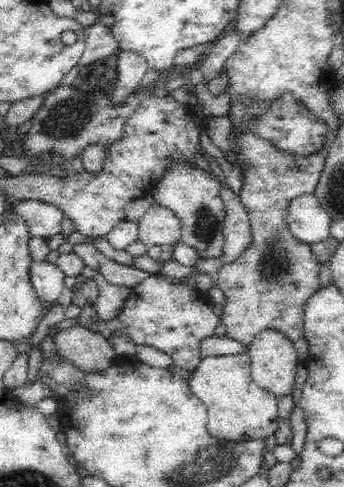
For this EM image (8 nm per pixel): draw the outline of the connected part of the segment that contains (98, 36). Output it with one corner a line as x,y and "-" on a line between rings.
97,19
90,27
84,29
86,47
80,60
59,83
60,86
72,84
81,67
91,65
97,59
106,58
111,53
118,52
118,44
114,39
112,29
106,27

